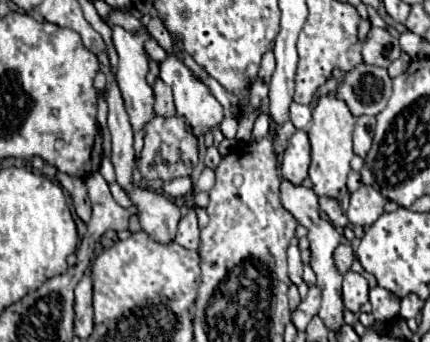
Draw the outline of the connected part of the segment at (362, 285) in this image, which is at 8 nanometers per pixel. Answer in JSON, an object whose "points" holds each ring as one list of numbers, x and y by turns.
{"points":[[348,271,342,283,342,301,344,309,358,313,360,307,368,301,368,281,362,275]]}

